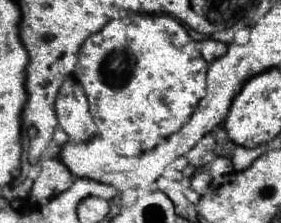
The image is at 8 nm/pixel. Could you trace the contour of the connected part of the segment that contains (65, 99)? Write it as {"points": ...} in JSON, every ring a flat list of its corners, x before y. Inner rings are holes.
{"points":[[75,77,63,81,55,99,55,117,69,141,85,141,97,133,95,121,89,113,87,95]]}

